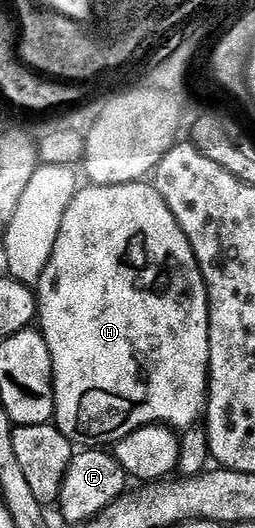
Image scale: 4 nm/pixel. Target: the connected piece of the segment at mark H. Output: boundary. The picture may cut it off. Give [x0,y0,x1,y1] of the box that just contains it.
[35,182,210,448]

